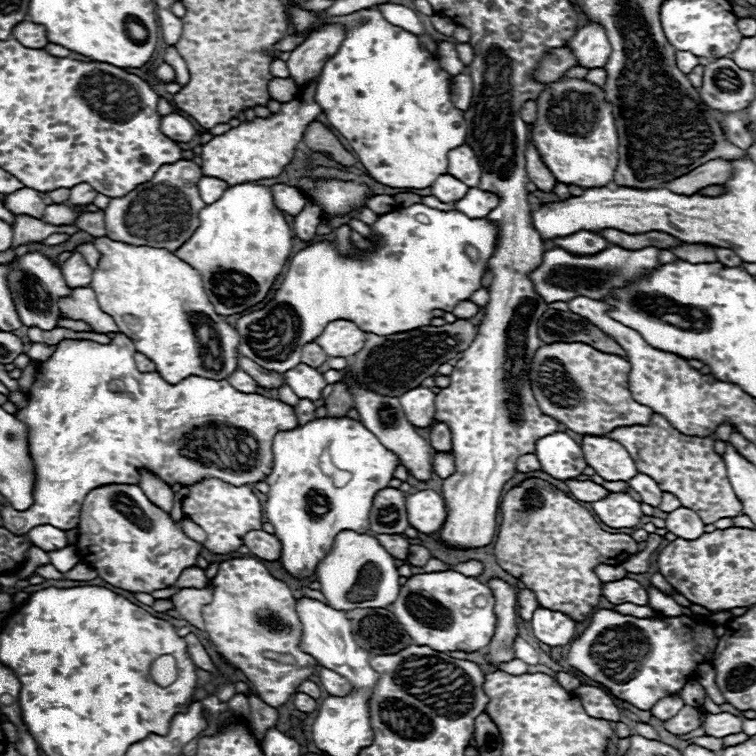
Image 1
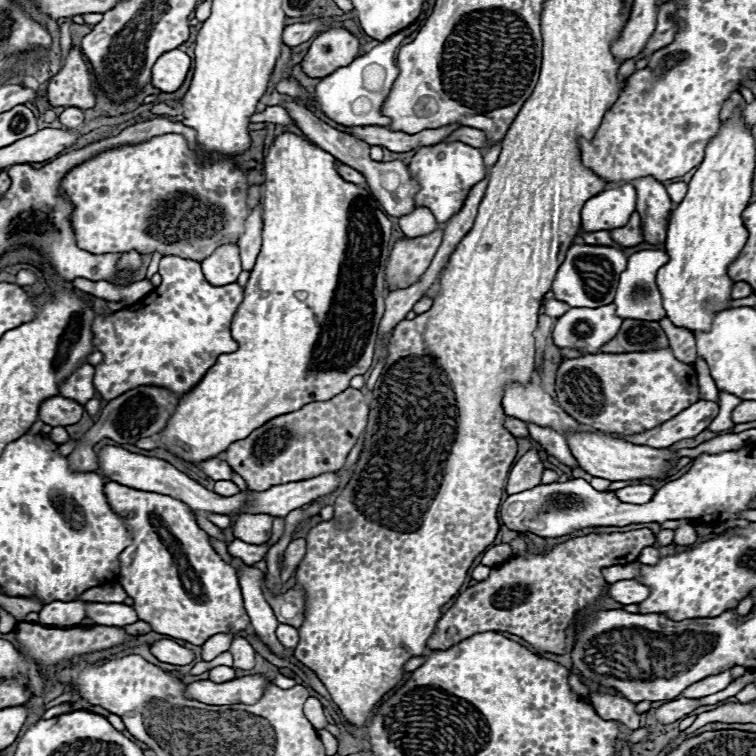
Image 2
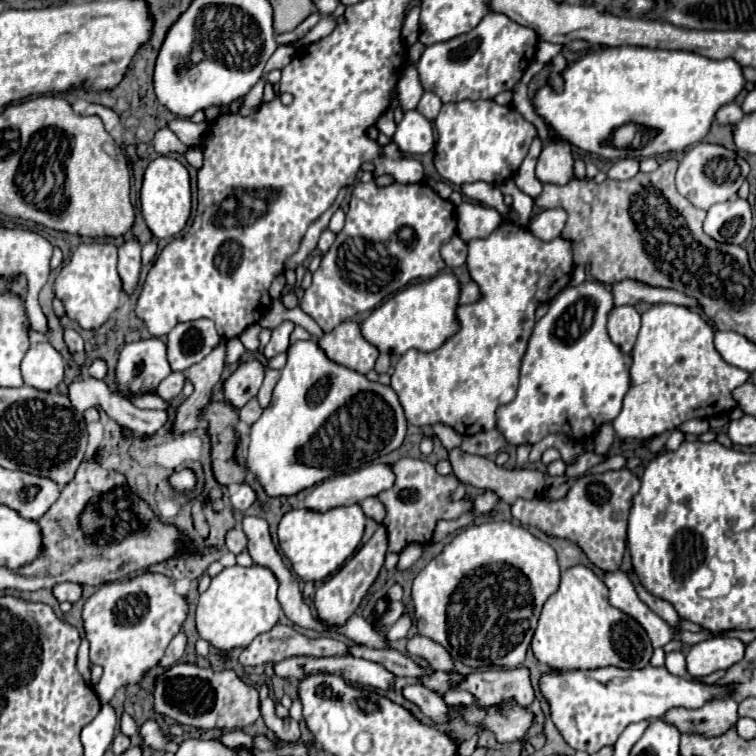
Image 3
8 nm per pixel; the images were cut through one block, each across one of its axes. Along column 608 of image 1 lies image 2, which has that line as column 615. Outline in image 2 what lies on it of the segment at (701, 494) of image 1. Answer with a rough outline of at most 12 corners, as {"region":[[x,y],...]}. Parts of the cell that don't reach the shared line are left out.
{"region":[[700,400],[644,434],[610,434],[642,446],[668,448],[704,432],[718,404]]}

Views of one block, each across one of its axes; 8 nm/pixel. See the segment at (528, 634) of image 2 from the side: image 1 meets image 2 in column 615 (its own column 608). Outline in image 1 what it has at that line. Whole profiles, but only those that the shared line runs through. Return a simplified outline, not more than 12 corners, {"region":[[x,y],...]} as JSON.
{"region":[[538,478],[508,490],[496,562],[542,608],[598,606],[640,552]]}

